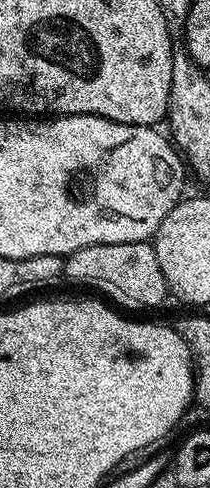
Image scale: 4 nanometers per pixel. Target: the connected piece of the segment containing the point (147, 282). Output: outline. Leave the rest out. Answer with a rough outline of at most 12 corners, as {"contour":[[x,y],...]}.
{"contour":[[149,241],[87,245],[73,283],[133,313],[170,294]]}

